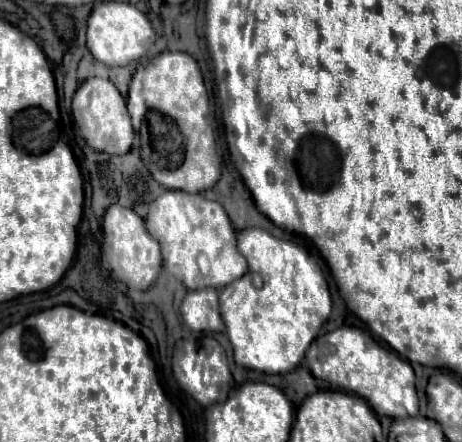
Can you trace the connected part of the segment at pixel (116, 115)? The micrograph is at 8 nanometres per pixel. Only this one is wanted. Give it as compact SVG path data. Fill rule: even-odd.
M93 77L79 85L73 97L73 119L91 149L111 155L125 155L131 149L133 143L131 117L127 113L125 99L109 79Z

